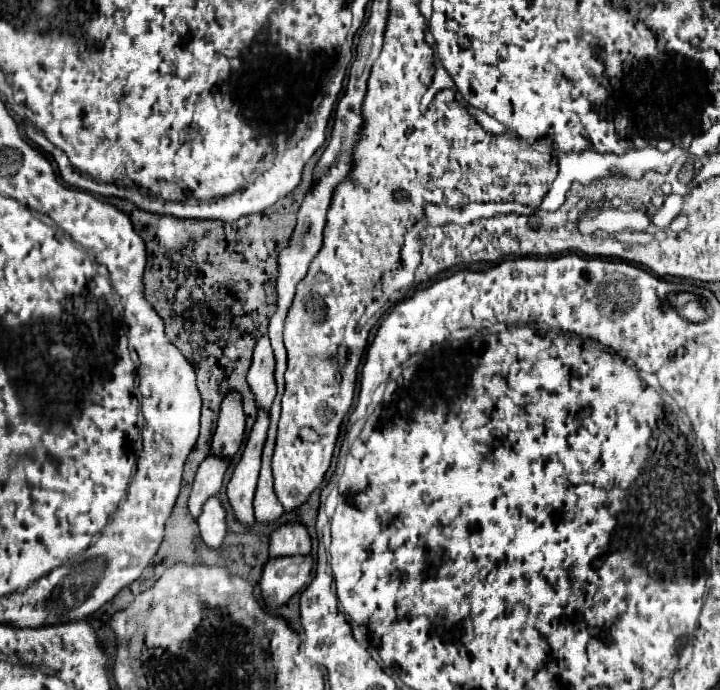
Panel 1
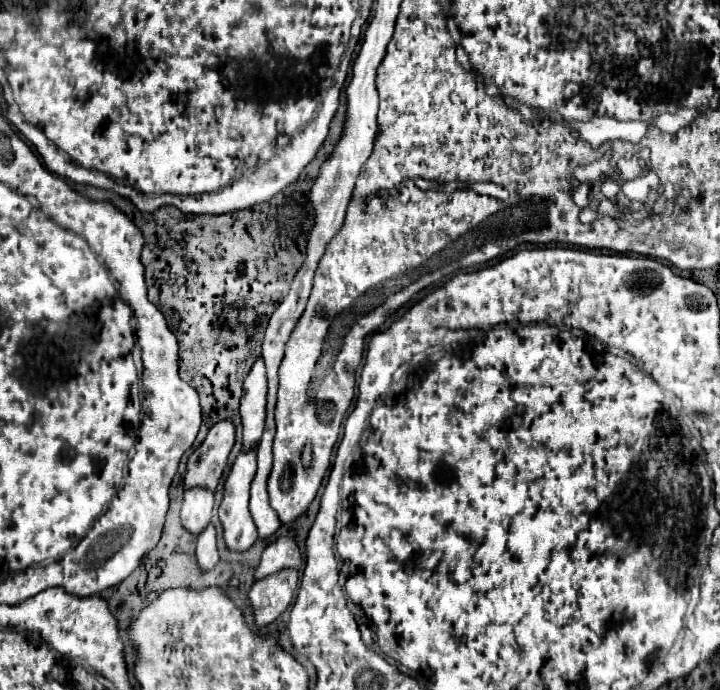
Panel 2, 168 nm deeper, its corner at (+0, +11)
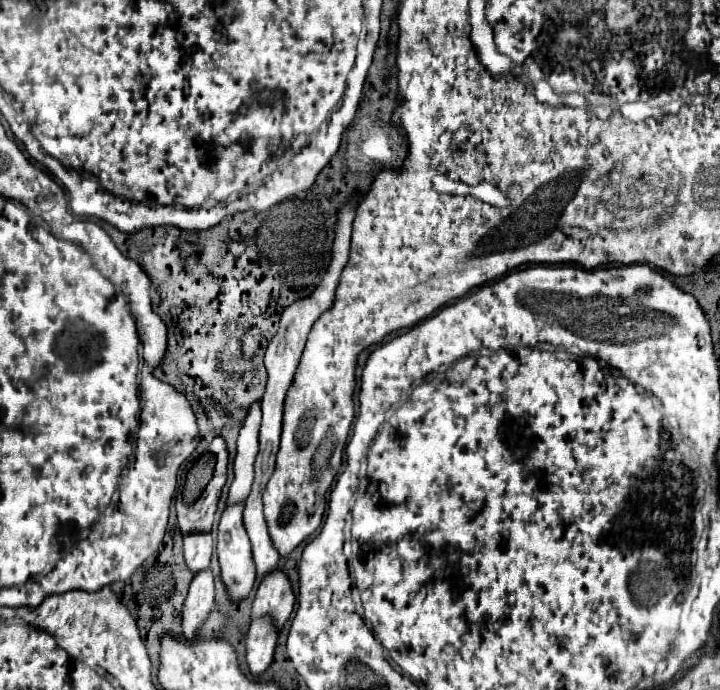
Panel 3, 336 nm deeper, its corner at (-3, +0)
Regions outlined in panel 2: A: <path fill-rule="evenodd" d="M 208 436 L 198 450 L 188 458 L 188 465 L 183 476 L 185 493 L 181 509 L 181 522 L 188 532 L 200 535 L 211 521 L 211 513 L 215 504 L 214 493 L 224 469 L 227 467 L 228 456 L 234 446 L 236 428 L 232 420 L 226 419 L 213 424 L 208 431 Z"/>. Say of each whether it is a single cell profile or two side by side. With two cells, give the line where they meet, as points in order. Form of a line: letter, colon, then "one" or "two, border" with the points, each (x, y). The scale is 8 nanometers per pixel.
A: two, border (185, 489), (197, 485), (208, 487), (214, 492)

